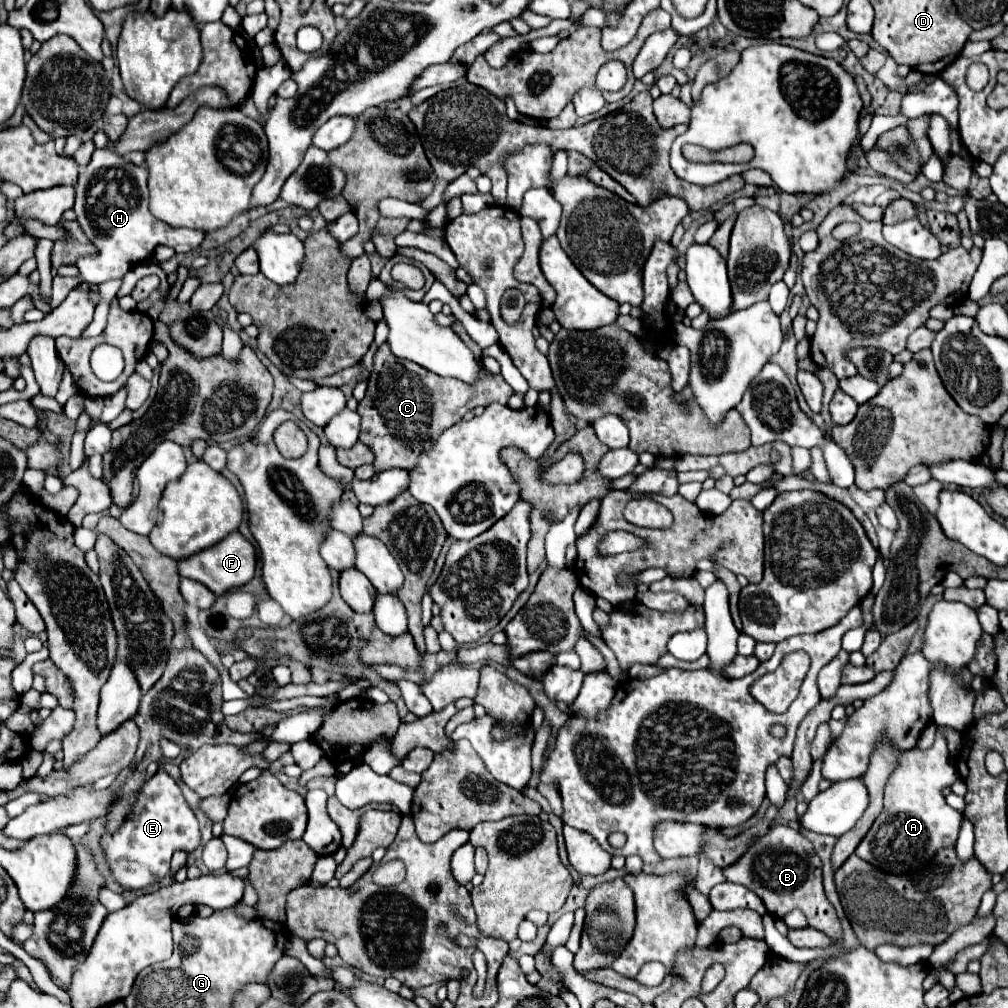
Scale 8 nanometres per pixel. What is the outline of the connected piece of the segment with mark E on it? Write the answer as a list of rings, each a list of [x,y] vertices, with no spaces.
[[[158,771],[138,791],[136,805],[126,823],[114,835],[104,835],[100,843],[108,855],[114,879],[126,889],[140,889],[168,873],[170,857],[176,849],[192,851],[200,845],[198,819],[176,781],[166,771]]]

